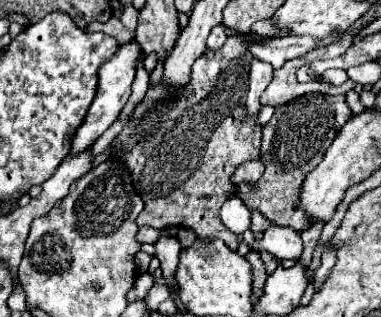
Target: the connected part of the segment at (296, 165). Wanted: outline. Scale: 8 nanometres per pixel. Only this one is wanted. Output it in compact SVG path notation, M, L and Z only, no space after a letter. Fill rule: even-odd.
M305 94L301 98L291 100L289 104L281 104L281 108L275 108L273 118L263 126L263 136L261 136L261 162L265 164L265 172L263 172L261 180L255 182L255 192L253 194L249 190L243 190L243 192L247 192L245 198L243 198L247 208L261 210L261 214L267 216L271 222L275 222L277 226L289 226L297 232L303 232L309 224L307 224L307 218L305 218L303 210L297 204L301 182L321 162L325 150L333 142L333 136L345 126L345 122L349 118L351 118L351 108L347 106L345 96Z

